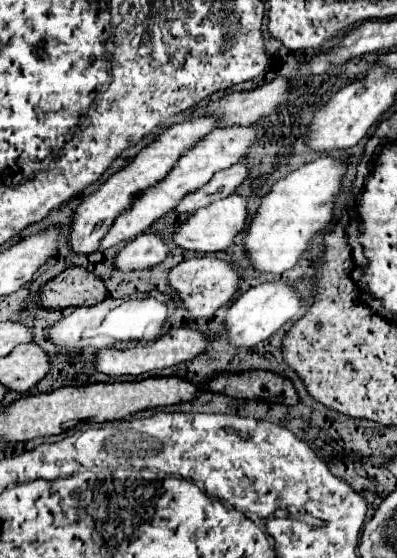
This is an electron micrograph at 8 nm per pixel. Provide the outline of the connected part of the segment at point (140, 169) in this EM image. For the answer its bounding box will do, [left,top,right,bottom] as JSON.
[70,116,220,252]

